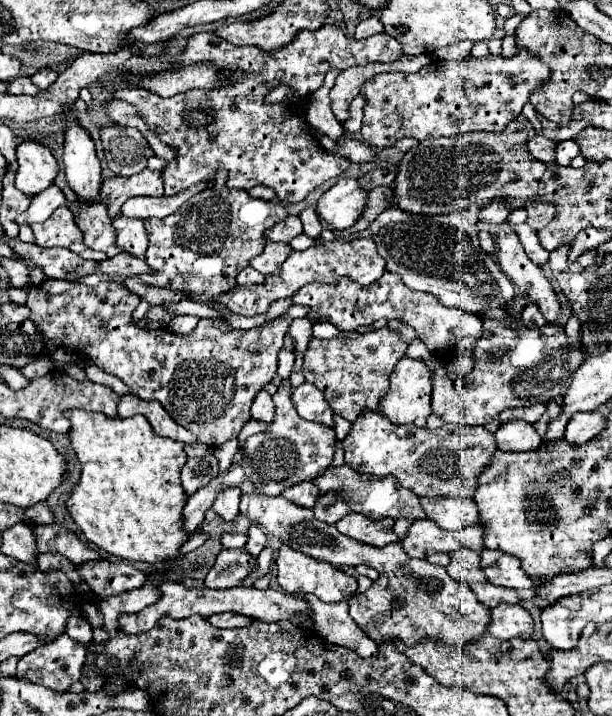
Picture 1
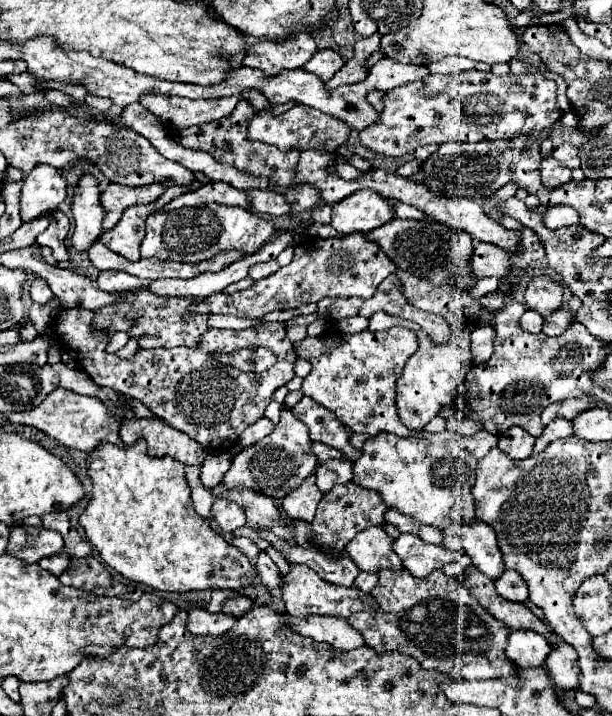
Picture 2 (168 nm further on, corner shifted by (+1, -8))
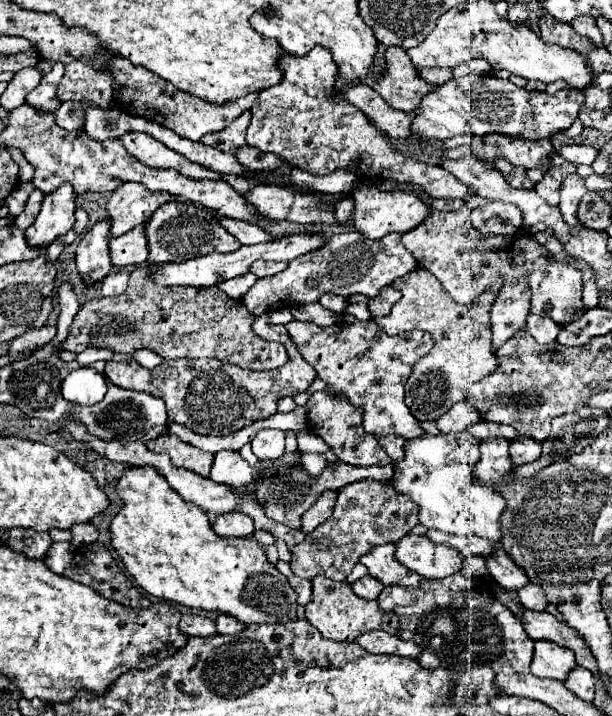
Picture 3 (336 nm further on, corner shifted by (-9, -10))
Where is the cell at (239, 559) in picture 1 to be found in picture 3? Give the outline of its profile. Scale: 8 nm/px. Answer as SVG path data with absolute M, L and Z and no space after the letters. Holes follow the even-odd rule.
M219 614L217 616L217 632L219 634L237 634L245 628L245 624L239 624L239 620L233 620L233 616Z

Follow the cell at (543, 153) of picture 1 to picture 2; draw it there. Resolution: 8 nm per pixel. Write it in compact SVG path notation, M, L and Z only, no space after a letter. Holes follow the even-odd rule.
M543 158L541 162L541 180L543 186L553 190L557 186L563 186L567 182L571 182L571 170L567 166L561 166L561 162L557 162L555 158Z

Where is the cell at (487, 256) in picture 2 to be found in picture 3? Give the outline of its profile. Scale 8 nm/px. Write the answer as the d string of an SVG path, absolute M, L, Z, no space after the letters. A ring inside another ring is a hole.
M415 268L401 280L395 280L393 286L401 290L401 300L391 308L391 314L385 318L375 320L389 336L402 334L409 330L423 330L433 336L433 348L431 352L421 358L413 374L407 380L405 388L405 404L411 410L411 414L419 420L437 420L441 414L445 414L453 404L467 398L467 388L481 380L483 376L491 374L497 368L497 358L491 348L491 330L489 330L489 310L491 304L503 286L503 280L495 280L483 296L479 296L475 302L463 306L451 296L447 296L447 290L439 284L431 272L425 268Z

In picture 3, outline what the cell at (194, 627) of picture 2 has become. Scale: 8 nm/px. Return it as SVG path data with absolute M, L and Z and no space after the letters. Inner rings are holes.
M185 614L179 622L181 632L187 636L217 636L215 632L215 622L207 616L195 616L195 614Z

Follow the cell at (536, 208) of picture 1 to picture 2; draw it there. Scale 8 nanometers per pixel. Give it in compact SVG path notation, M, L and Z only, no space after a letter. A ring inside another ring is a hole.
M559 204L559 206L551 206L551 208L543 214L543 222L545 222L545 226L549 226L551 230L557 230L557 228L563 228L563 226L579 224L579 214L577 214L577 210Z

